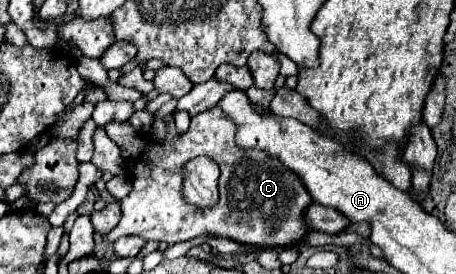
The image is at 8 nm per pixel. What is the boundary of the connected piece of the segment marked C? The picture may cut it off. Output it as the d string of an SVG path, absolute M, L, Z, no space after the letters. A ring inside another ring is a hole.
M217 107L195 115L189 131L179 137L171 117L167 117L167 123L167 139L159 145L151 143L147 135L135 133L129 123L109 123L105 127L107 135L121 147L133 181L133 191L119 201L119 225L101 235L105 245L113 245L123 235L137 235L145 241L165 241L167 245L173 245L203 233L211 233L215 237L227 237L247 245L285 247L299 243L299 239L309 231L303 225L303 211L311 203L311 197L301 179L263 151L241 151L237 145L233 145L233 123L225 121ZM199 155L211 157L221 167L219 203L211 209L187 207L187 203L181 199L183 165Z

